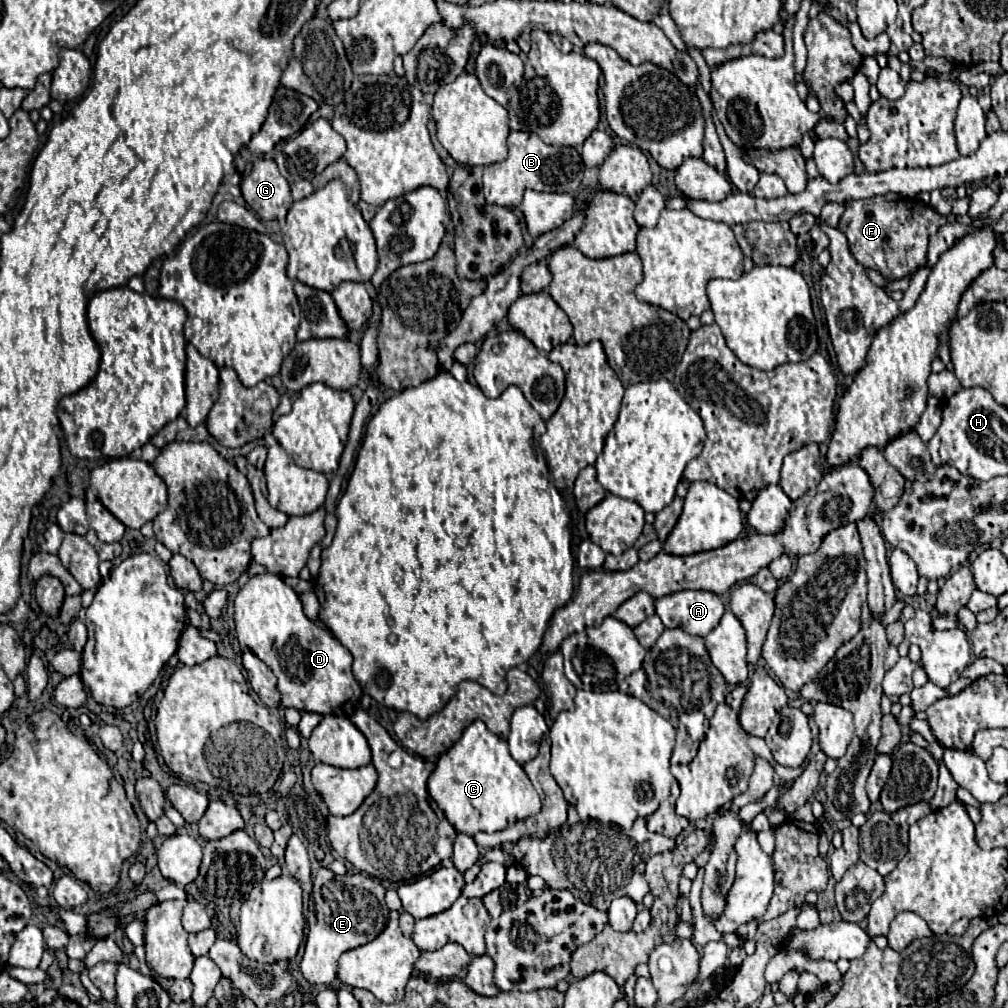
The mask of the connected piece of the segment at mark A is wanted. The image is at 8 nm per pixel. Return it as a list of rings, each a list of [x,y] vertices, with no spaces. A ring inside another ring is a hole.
[[[678,591],[656,599],[656,615],[666,627],[678,627],[690,635],[706,637],[720,623],[720,617],[724,615],[724,605],[720,597],[710,591]]]

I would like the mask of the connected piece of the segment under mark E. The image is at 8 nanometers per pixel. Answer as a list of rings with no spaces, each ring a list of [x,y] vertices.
[[[318,869],[314,877],[316,923],[306,935],[306,951],[300,961],[300,973],[310,985],[330,985],[336,979],[336,961],[344,951],[374,941],[388,925],[390,909],[384,901],[386,889],[376,877],[354,873],[336,877],[330,869]]]

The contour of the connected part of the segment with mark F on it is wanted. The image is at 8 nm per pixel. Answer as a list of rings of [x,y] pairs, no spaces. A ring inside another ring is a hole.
[[[870,197],[862,201],[848,201],[844,205],[846,211],[840,217],[838,229],[842,229],[848,237],[852,255],[864,267],[878,269],[888,281],[912,275],[926,261],[930,233],[934,233],[938,225],[946,223],[946,217],[936,213],[930,205],[924,205],[920,199],[912,199],[912,203],[908,199],[898,199],[896,203],[890,203],[884,197]],[[876,253],[884,255],[882,261],[874,259]]]

